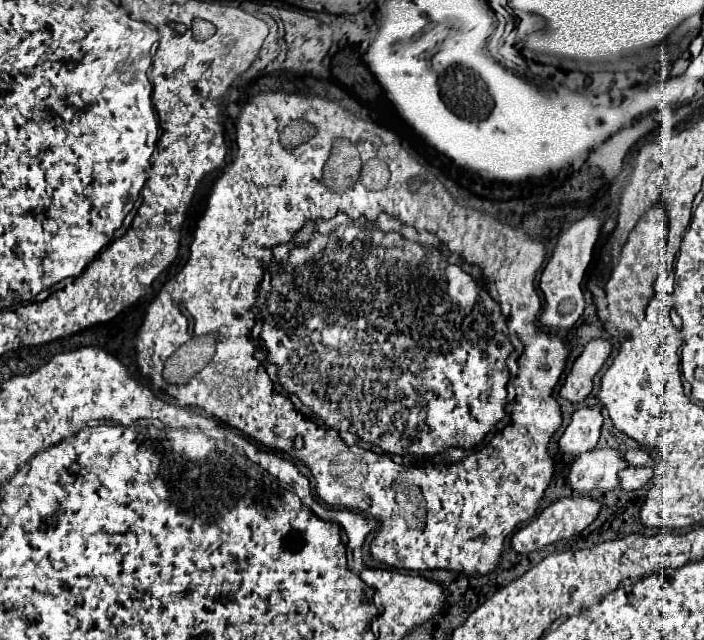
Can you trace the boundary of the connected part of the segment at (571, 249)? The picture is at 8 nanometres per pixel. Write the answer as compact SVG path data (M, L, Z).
M585 217L575 221L557 241L555 251L549 259L549 263L545 265L543 273L541 273L541 291L545 295L545 307L543 313L539 317L539 323L543 327L553 327L553 329L571 329L575 325L575 321L579 319L579 315L583 313L585 307L585 299L583 299L583 289L581 289L581 281L585 275L585 269L591 261L593 255L593 247L599 235L601 223L595 217Z

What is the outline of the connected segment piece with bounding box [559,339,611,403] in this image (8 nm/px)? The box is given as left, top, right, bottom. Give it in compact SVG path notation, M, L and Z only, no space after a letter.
M595 339L585 345L583 353L575 359L559 395L569 403L581 403L591 393L593 377L599 373L603 363L611 353L611 343L603 339Z

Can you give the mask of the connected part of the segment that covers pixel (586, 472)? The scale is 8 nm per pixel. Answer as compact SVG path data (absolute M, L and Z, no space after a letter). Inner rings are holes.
M601 449L601 451L587 451L581 453L569 473L569 481L575 493L591 493L591 491L613 491L619 487L617 473L625 469L627 463L615 449Z

